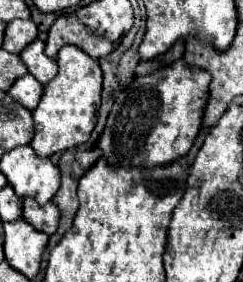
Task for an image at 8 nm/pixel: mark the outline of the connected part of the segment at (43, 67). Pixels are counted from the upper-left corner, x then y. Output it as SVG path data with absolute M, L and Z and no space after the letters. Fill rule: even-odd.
M33 40L21 52L21 60L29 68L29 74L33 74L43 86L57 74L57 62L45 56L45 44L41 40Z

